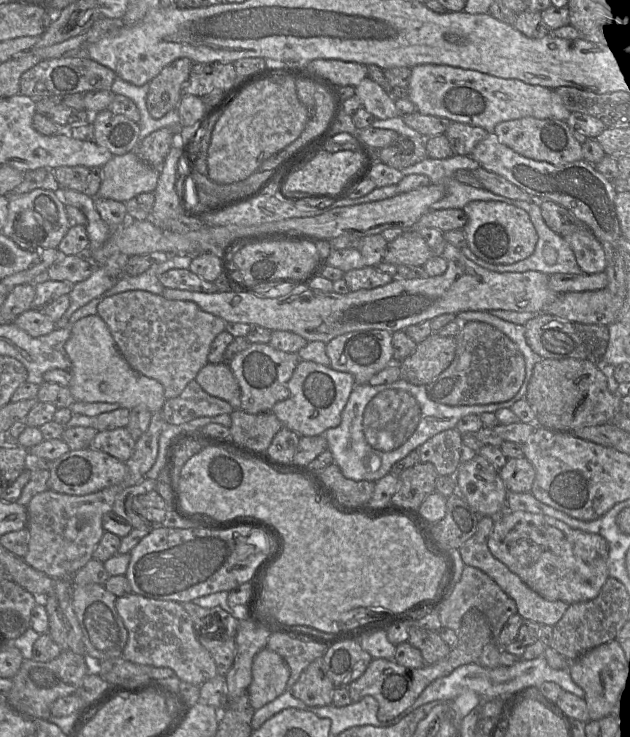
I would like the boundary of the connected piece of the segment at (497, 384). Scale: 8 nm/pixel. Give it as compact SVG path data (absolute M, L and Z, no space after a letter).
M468 321L455 336L456 351L450 366L426 386L429 398L449 406L502 403L521 389L525 377L525 360L505 334L480 321Z

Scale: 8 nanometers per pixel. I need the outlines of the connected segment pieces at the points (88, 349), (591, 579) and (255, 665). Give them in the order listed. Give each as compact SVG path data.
M98 314L83 317L74 323L64 348L71 361L71 381L68 388L75 401L117 403L129 410L139 405L145 405L151 413L162 410L166 401L162 384L153 378L140 374L128 364L118 350L107 324Z
M505 511L494 518L494 528L487 539L490 552L541 596L548 600L559 600L573 604L592 600L601 593L604 584L610 577L610 545L604 537L572 528L545 514Z
M267 647L261 649L252 663L252 681L247 689L254 710L272 702L287 689L290 669L286 661Z

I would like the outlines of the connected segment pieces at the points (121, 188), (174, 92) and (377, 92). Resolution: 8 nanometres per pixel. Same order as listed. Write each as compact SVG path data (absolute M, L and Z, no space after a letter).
M134 152L113 156L102 169L102 182L93 198L125 203L141 193L154 192L159 178L157 169L143 162Z
M189 58L176 59L149 82L147 108L153 118L162 118L177 107L192 65L193 62Z
M369 76L355 87L355 95L376 119L388 119L399 115L395 101Z

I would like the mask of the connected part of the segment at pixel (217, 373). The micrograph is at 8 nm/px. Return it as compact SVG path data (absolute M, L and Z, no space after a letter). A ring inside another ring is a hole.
M227 362L207 363L195 381L211 396L227 401L233 409L240 409L240 387Z

